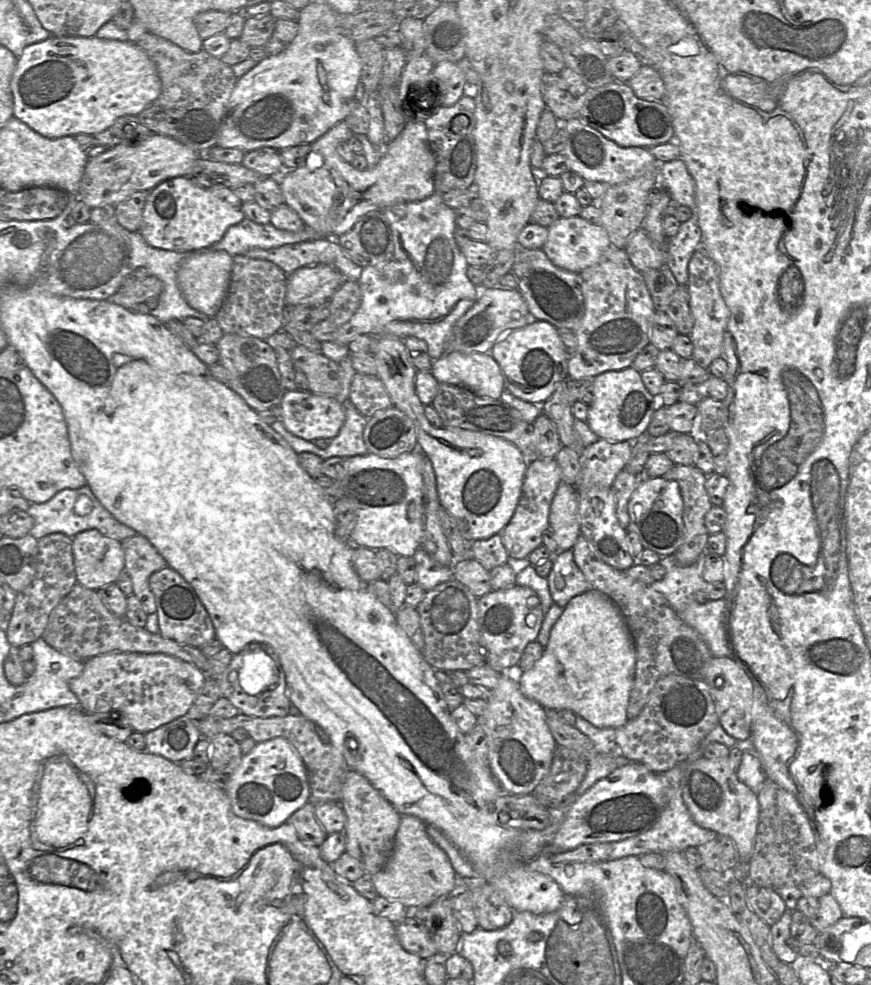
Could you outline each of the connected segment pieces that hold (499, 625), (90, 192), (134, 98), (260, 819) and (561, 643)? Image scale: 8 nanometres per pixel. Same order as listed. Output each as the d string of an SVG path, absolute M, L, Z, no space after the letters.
M515 584L479 597L478 623L485 663L500 673L517 665L527 644L536 640L544 616L539 596L527 586Z
M152 134L137 145L118 145L88 160L81 180L78 199L90 208L117 205L138 191L152 191L170 178L193 172L200 152L160 134Z
M51 36L26 46L10 87L13 117L50 139L102 132L121 116L139 115L161 93L156 66L140 47L96 36Z
M283 737L256 743L229 775L224 791L234 814L269 828L287 822L292 813L308 802L310 795L306 767L292 744Z
M590 589L574 596L563 607L541 658L531 669L522 672L518 683L524 696L545 709L568 709L597 728L617 729L628 721L627 706L634 684L635 665L635 642L620 608L604 593Z

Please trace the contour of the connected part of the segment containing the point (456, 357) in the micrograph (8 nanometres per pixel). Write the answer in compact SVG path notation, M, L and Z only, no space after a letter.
M447 351L433 361L431 373L438 383L464 386L482 397L499 399L505 388L503 374L490 352Z

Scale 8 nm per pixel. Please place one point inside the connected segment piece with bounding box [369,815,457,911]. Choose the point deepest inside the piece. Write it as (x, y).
(418, 872)

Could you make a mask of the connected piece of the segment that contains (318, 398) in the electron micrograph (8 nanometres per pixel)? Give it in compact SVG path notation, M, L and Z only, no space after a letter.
M299 389L286 391L280 403L281 419L284 427L293 435L307 441L320 438L333 439L340 431L345 418L345 405L335 397L318 395Z

